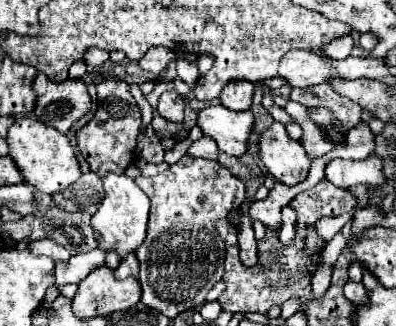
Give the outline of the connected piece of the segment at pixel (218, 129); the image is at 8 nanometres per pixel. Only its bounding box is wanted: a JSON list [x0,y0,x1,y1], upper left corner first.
[196,104,254,158]

